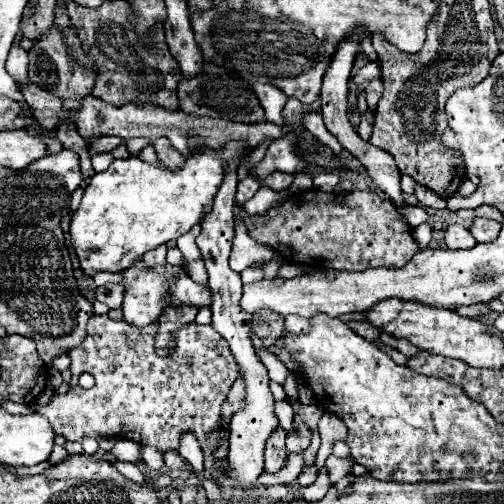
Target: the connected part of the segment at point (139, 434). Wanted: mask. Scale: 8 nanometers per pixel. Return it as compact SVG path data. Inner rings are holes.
M92 316L88 322L86 340L68 352L72 360L70 370L74 388L68 394L55 393L52 400L46 406L38 406L36 412L48 418L56 434L72 442L78 442L84 436L128 438L138 444L154 446L160 452L168 452L178 450L182 432L192 432L200 442L216 438L222 402L226 400L230 386L238 378L238 364L230 352L228 342L212 326L188 324L176 334L176 352L168 358L160 358L154 354L154 334L156 322L148 328L132 328L130 324L124 324L124 320L116 322L108 316ZM82 372L92 374L96 380L96 384L88 390L78 386L78 378Z

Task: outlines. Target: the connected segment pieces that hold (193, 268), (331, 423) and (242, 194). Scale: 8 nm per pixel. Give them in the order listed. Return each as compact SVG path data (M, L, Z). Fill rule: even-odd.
M186 262L186 268L190 272L190 278L200 284L200 286L206 286L208 282L208 272L204 268L204 262Z
M324 412L322 420L318 422L318 432L321 438L321 444L315 460L318 472L324 467L328 454L332 452L334 440L344 440L346 438L346 424L336 418L330 412Z
M246 176L244 180L238 180L238 192L236 192L236 202L242 206L244 202L248 202L256 190L260 188L258 180L252 180L252 176Z

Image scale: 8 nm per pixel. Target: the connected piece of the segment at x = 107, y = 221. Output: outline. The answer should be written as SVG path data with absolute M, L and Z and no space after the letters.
M190 138L194 144L194 152L188 156L186 164L172 172L168 168L156 168L146 164L140 158L128 158L128 160L114 160L108 170L96 174L92 182L86 186L82 202L78 210L72 216L70 222L70 240L72 248L76 250L76 256L80 260L80 266L86 276L94 276L98 272L124 272L134 262L142 260L142 256L148 250L154 250L162 244L168 244L170 240L180 238L186 234L194 224L200 224L202 212L210 212L212 198L216 194L216 188L220 188L224 178L224 164L228 160L240 160L244 156L240 144L228 144L222 152L216 150L202 150L198 146L198 138Z

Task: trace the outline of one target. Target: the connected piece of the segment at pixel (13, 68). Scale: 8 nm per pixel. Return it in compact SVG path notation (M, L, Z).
M22 32L16 34L16 40L14 40L14 46L8 54L8 62L6 62L6 70L12 74L12 78L18 82L18 80L26 80L26 70L28 70L28 52L20 46L22 42Z

